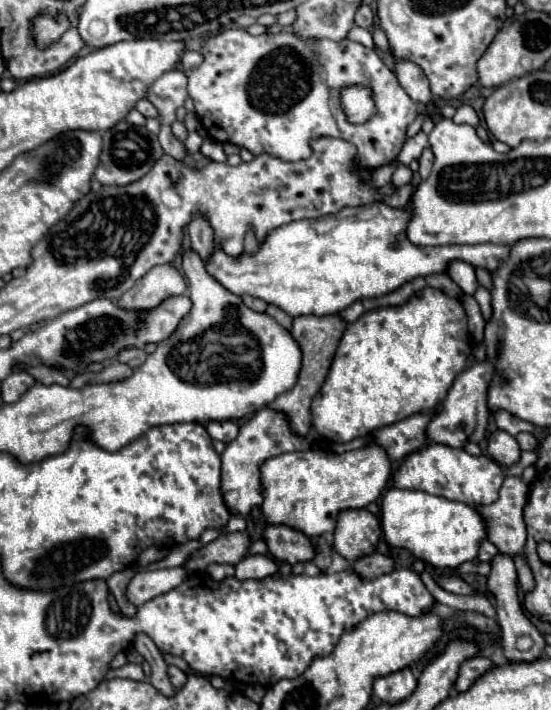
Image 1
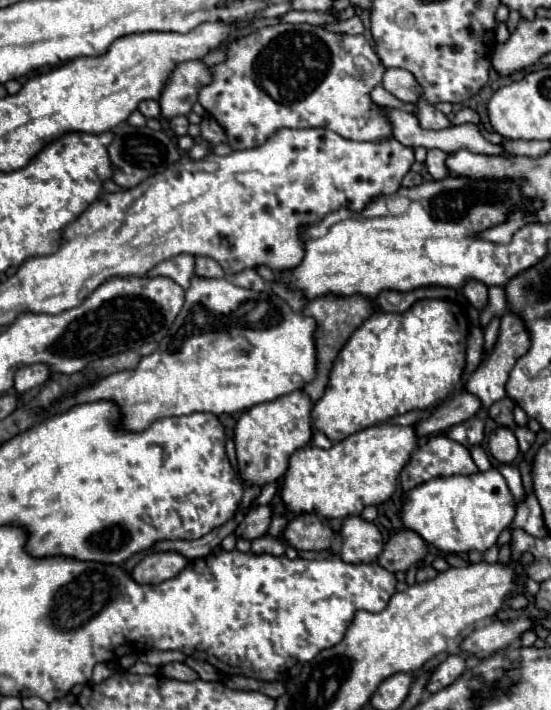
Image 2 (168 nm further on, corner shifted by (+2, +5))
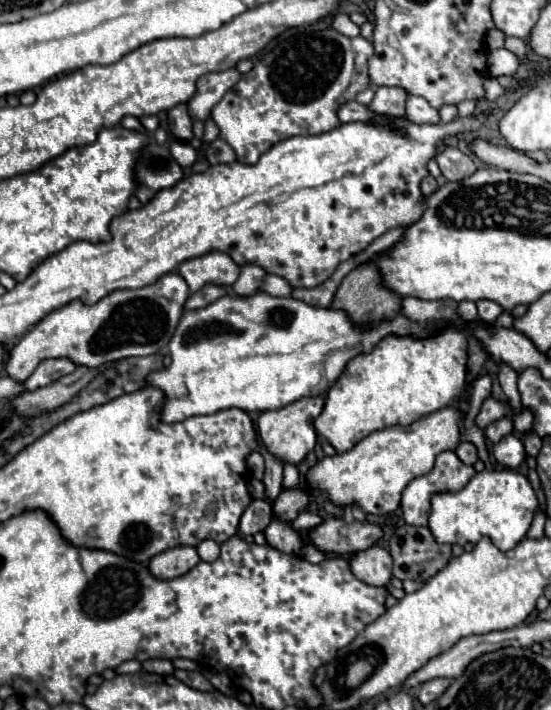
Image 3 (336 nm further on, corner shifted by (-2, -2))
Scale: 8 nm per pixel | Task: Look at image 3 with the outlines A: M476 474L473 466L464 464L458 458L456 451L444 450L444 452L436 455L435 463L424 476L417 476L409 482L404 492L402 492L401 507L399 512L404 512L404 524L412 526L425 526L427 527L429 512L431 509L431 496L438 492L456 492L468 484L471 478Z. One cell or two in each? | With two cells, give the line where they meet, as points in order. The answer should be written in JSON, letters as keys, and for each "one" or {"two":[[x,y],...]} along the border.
{"A":"one"}

